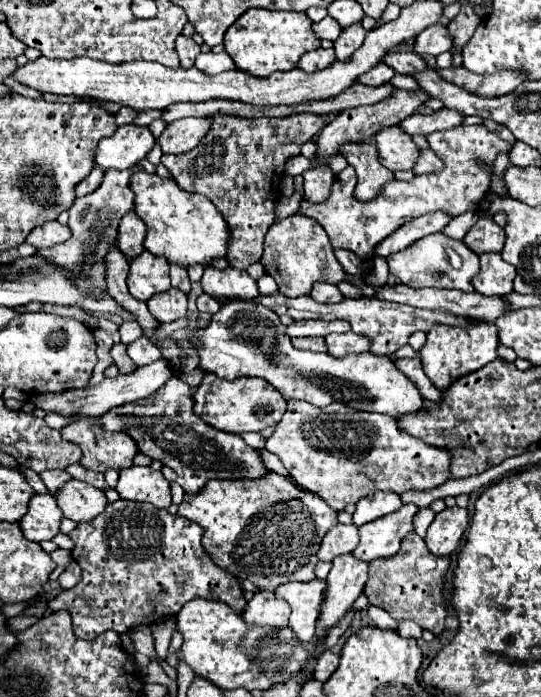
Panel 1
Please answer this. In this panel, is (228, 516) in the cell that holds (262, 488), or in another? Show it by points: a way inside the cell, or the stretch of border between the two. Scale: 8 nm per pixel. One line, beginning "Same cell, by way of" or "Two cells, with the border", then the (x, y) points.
Same cell, by way of (246, 494)

